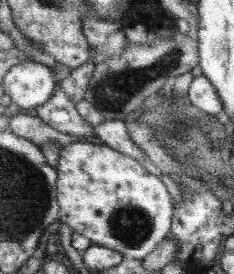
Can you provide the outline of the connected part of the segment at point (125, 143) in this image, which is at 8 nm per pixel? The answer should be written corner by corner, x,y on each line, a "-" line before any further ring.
105,120
103,124
95,126
98,138
103,144
114,147
115,150
133,157
137,160
147,160
145,151
131,139
127,121
123,120

